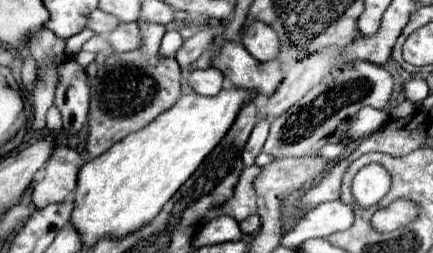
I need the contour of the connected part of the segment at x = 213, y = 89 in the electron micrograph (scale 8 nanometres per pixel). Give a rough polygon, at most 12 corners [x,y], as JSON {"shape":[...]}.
{"shape":[[194,69],[184,79],[198,95],[212,97],[224,87],[214,69]]}

